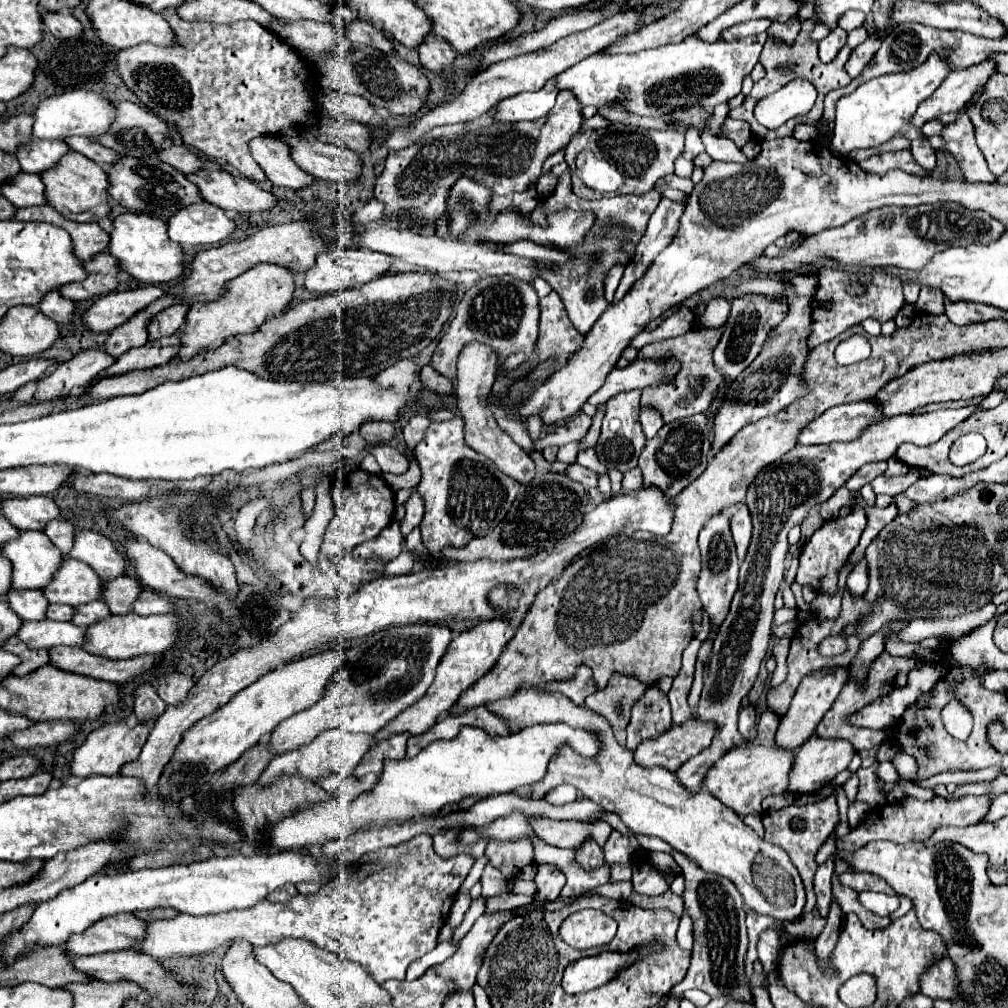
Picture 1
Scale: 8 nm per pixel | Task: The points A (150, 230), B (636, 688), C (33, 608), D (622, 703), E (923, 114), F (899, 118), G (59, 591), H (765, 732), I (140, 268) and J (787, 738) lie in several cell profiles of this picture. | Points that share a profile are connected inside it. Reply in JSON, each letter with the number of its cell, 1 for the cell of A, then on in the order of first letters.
{"A":1,"B":2,"C":3,"D":2,"E":4,"F":5,"G":6,"H":7,"I":1,"J":8}

